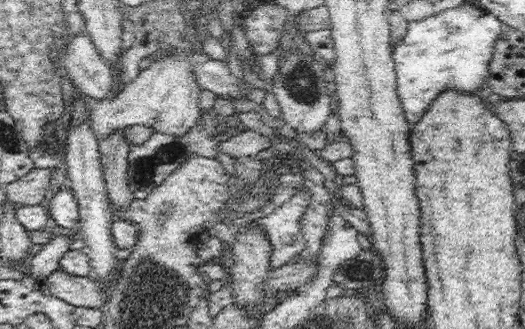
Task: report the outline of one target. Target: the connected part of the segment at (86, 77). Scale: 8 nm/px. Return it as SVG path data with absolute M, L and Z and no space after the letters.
M82 29L65 45L61 61L79 93L97 101L106 98L115 76L86 30Z

